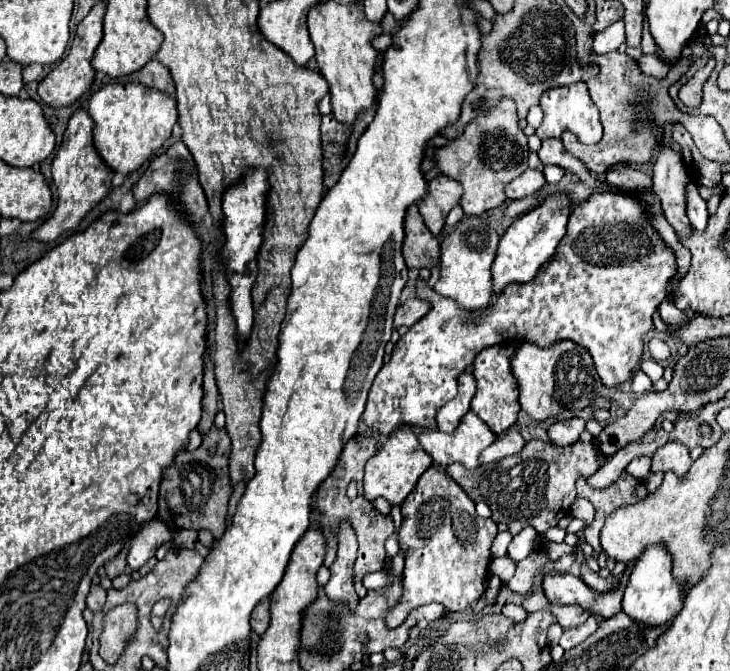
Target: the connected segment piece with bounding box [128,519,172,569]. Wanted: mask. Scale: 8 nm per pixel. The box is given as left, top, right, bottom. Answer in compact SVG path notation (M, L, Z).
M158 519L146 523L144 529L140 529L138 535L132 539L132 545L128 551L128 565L132 569L140 569L144 563L148 563L148 559L156 555L156 549L170 539L172 539L172 533Z

